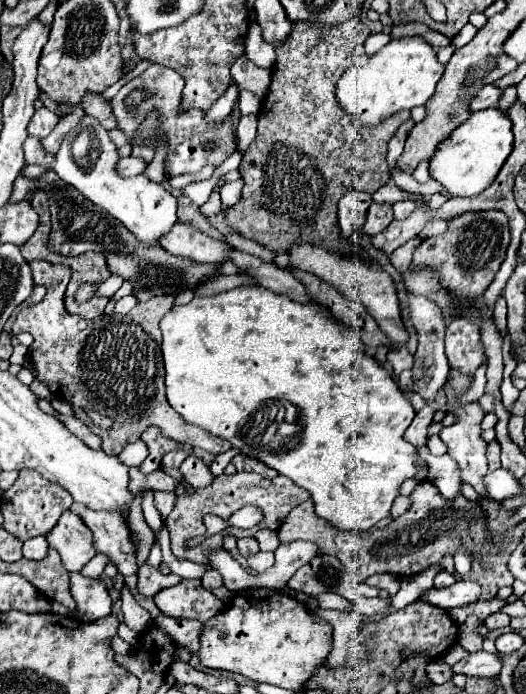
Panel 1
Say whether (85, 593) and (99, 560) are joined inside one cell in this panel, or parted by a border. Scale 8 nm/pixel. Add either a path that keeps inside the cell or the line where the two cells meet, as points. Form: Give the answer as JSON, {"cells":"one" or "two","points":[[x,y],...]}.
{"cells":"two","points":[[79,572],[82,576],[85,576],[86,578],[101,581],[105,580]]}

